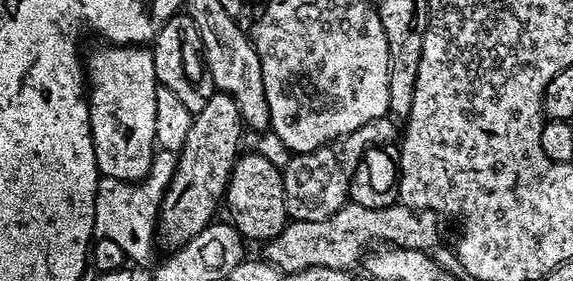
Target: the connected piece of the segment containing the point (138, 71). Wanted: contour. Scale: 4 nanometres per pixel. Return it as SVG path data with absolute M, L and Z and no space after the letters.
M107 43L84 60L88 73L88 103L92 146L96 150L96 166L102 176L137 182L148 174L154 161L156 145L156 90L159 88L154 53L146 46Z

